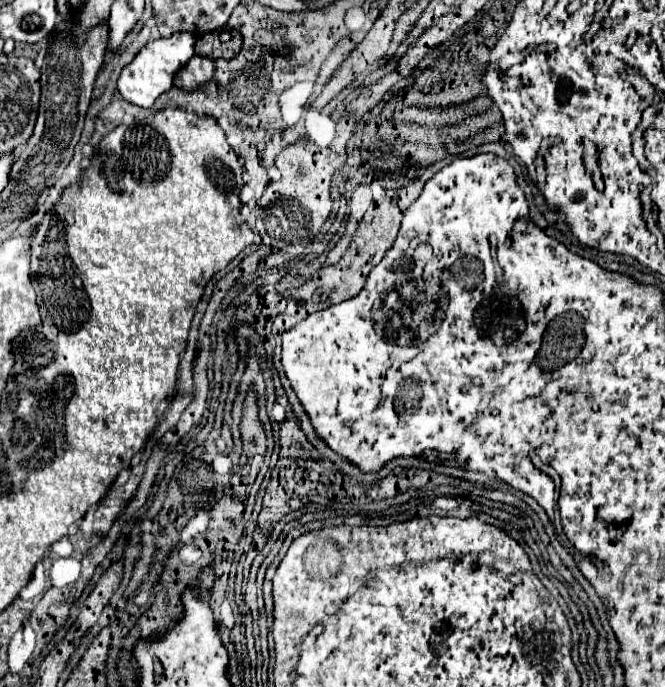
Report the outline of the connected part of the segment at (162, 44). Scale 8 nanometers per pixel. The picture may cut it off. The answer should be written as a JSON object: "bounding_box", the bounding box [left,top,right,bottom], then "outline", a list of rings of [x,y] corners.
{"bounding_box":[117,34,195,108],"outline":[[[173,34],[171,38],[151,40],[133,58],[133,62],[123,68],[119,82],[117,82],[121,96],[139,108],[151,108],[163,92],[173,88],[173,80],[175,80],[177,72],[183,70],[189,64],[189,60],[195,56],[193,48],[195,48],[195,36],[193,34]]]}

